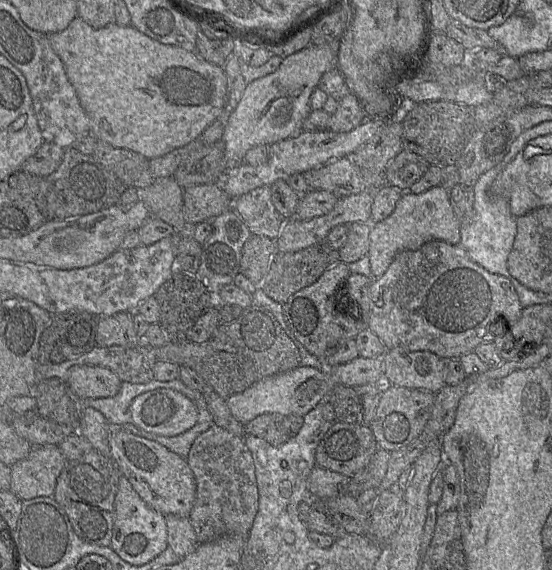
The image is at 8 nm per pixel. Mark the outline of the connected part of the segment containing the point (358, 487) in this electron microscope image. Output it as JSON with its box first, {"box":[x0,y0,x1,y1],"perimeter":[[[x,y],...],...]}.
{"box":[346,449,390,498],"perimeter":[[[378,449],[369,464],[361,472],[350,478],[346,494],[357,498],[368,489],[379,489],[388,469],[390,453]]]}

